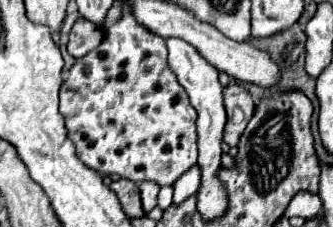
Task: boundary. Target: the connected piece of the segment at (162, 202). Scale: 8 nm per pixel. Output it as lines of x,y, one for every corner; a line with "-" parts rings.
163,186
158,194
158,206
165,210
172,204
173,186

